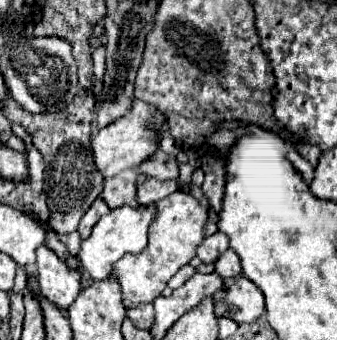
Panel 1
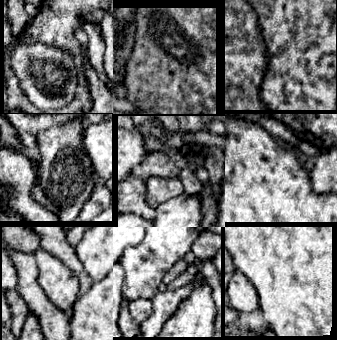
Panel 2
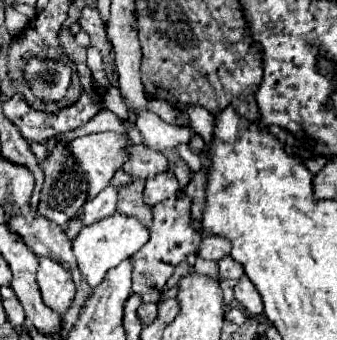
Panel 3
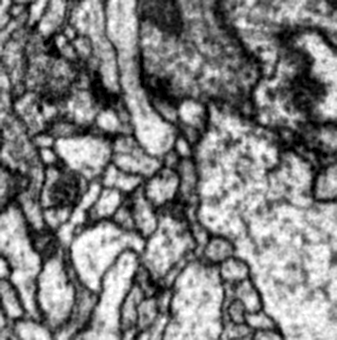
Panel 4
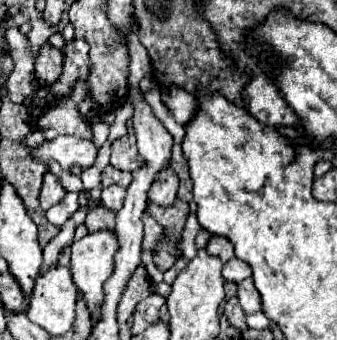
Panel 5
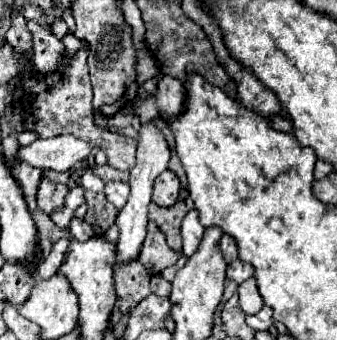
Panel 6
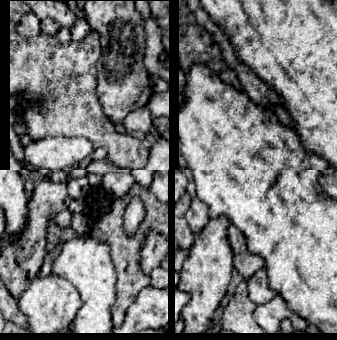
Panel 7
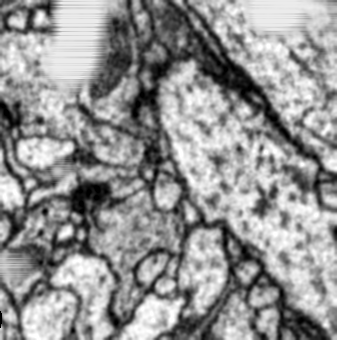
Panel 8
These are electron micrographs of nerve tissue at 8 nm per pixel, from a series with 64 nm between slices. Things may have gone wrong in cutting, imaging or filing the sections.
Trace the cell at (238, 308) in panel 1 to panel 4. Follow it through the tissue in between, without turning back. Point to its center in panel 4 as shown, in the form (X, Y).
(248, 296)

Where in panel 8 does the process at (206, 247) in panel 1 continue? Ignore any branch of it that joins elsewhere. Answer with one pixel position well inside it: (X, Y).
(236, 253)

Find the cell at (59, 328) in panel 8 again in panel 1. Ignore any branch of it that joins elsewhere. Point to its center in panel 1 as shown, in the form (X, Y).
(59, 284)

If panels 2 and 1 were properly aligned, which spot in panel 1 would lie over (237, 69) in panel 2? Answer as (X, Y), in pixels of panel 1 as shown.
(238, 73)

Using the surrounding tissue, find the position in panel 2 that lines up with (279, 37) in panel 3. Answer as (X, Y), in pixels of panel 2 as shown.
(278, 33)

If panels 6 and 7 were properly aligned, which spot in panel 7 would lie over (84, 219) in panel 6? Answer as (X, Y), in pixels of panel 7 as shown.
(83, 211)

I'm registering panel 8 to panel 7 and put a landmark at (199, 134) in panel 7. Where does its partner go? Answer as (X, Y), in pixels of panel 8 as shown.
(189, 134)

